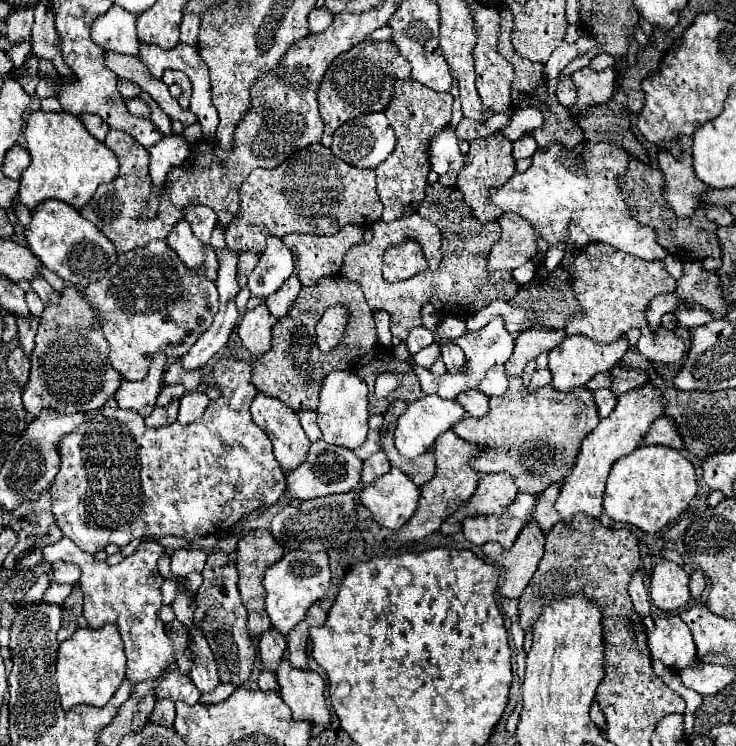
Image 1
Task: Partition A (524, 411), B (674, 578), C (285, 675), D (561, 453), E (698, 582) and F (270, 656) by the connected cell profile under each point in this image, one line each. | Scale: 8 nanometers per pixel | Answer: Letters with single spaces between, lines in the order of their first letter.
A D
B
C
E
F

